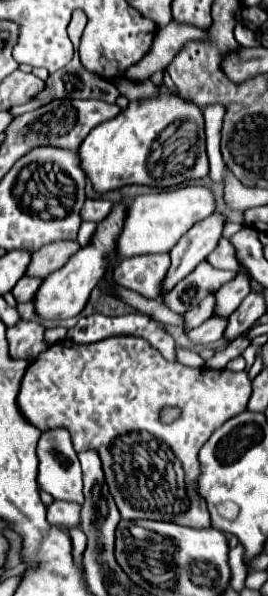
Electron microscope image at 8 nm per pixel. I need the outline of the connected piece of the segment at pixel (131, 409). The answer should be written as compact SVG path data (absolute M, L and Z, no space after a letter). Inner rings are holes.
M110 337L90 345L76 345L72 341L54 343L28 365L16 403L22 417L36 429L50 431L66 427L76 451L86 451L92 447L100 451L106 483L122 519L156 519L194 529L208 529L212 527L210 513L206 501L200 499L198 493L198 451L214 429L238 415L240 409L246 409L250 395L252 381L246 371L232 373L228 369L192 369L166 361L140 337ZM164 405L180 409L180 417L170 425L160 421L160 411Z

